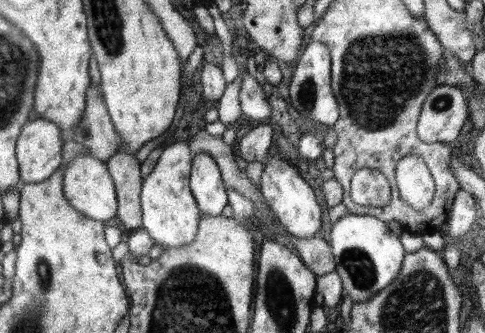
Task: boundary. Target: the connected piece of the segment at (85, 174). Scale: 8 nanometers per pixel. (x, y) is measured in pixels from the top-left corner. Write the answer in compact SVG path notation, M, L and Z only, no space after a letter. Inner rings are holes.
M90 154L76 156L72 161L64 164L66 164L66 168L64 168L62 181L64 181L64 197L68 199L68 203L76 211L96 221L104 222L117 217L116 189L112 177L108 173L107 165Z

